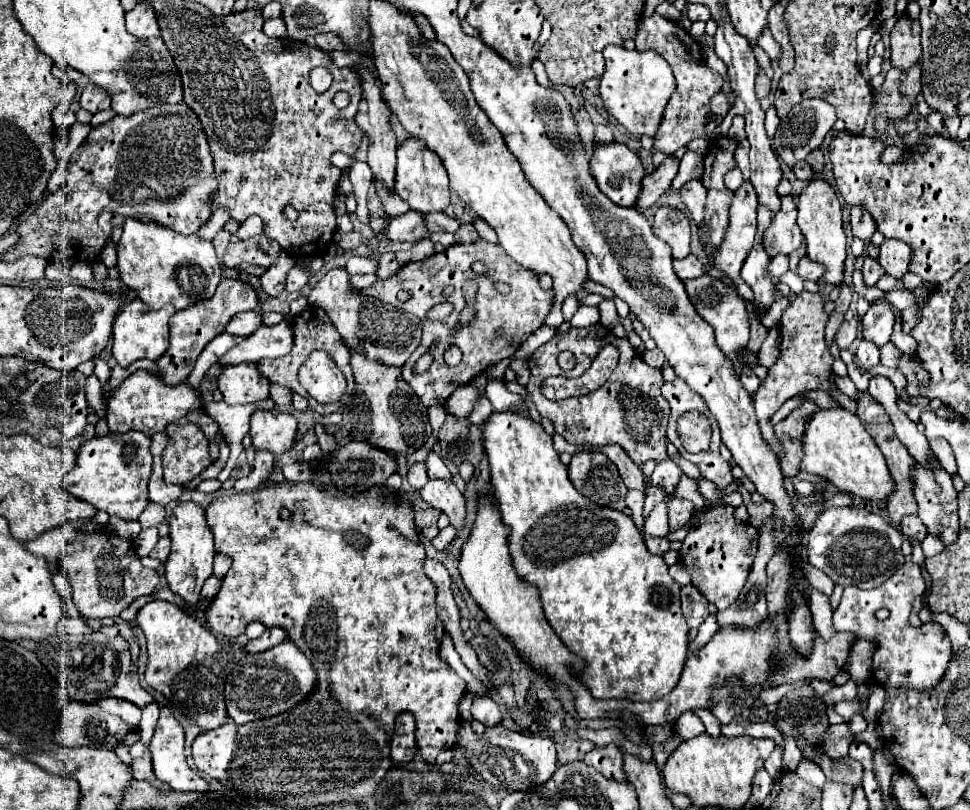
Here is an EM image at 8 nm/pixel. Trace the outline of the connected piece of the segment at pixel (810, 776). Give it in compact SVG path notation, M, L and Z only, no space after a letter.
M805 756L799 760L795 772L797 772L797 776L801 776L805 782L809 782L809 784L813 784L813 786L817 786L817 788L823 788L825 780L827 780L825 774L823 774L823 770L821 770L821 766L819 766L815 760L809 760L809 758L805 758Z

